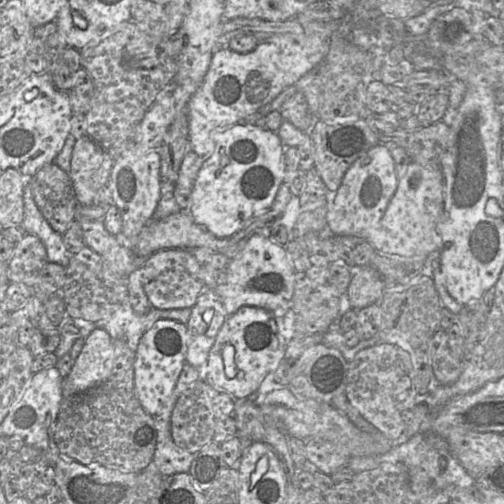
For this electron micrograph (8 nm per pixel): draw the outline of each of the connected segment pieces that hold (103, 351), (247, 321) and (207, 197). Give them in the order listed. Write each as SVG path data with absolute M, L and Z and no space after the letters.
M95 329L86 339L68 377L64 380L63 396L84 393L105 382L115 363L113 339L104 329Z
M243 306L227 317L217 334L215 343L210 350L208 360L203 368L203 377L215 390L228 393L237 401L253 399L264 378L272 373L282 360L289 342L296 336L294 323L297 314L290 309L284 317L275 317L263 308Z
M241 123L218 133L215 137L214 150L204 158L192 187L187 211L192 220L218 238L230 238L246 228L256 217L269 211L283 183L284 149L277 132L267 128Z

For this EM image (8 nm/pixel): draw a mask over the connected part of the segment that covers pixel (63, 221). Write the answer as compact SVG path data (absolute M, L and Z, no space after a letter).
M50 163L42 167L31 178L33 199L44 218L51 227L63 235L74 220L77 220L78 202L74 194L70 175L57 164Z

